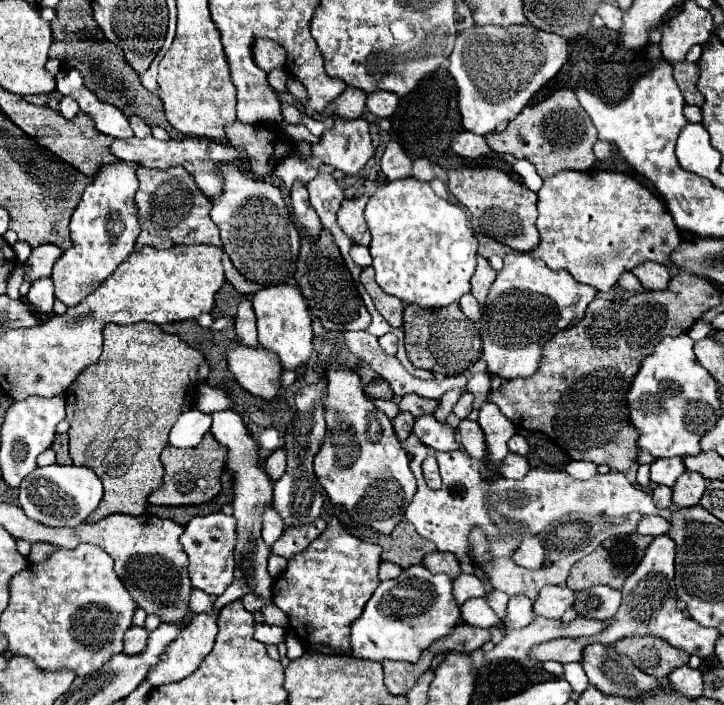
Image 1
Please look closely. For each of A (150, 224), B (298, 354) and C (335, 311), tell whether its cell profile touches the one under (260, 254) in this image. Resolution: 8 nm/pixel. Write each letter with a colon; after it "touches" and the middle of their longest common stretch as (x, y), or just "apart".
A: touches (215, 224)
B: touches (275, 284)
C: touches (297, 256)

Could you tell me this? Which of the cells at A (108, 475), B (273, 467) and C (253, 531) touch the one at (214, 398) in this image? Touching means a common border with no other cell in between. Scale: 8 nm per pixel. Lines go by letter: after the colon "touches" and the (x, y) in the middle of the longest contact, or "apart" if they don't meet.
A: touches (196, 395)
B: apart
C: touches (220, 411)

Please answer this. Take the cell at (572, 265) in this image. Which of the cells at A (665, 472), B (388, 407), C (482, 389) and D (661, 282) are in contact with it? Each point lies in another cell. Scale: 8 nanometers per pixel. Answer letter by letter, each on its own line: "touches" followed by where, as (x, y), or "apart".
A: apart
B: apart
C: apart
D: touches (652, 261)

